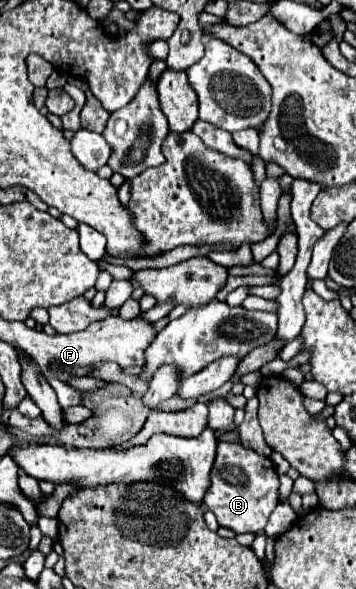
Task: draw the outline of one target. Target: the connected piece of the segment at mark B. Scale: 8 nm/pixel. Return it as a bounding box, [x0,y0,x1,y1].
[204,443,280,533]

